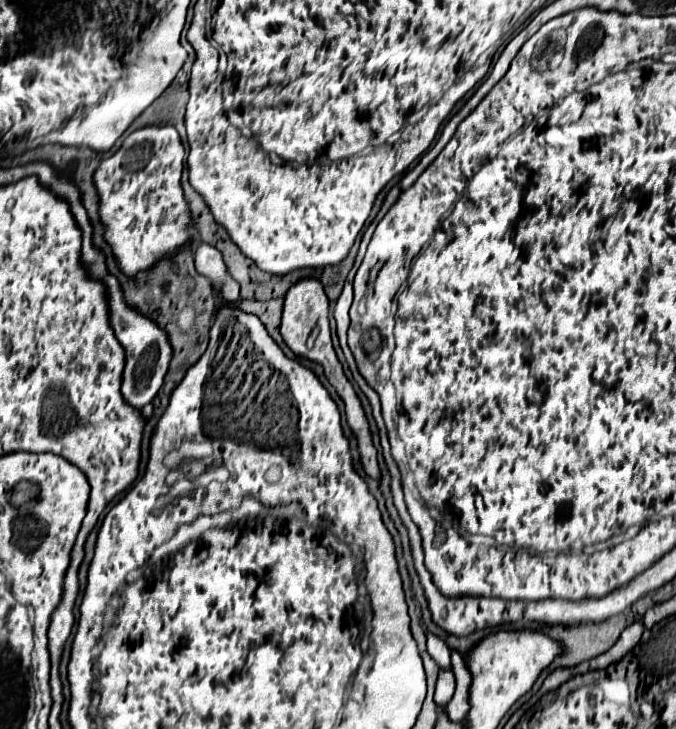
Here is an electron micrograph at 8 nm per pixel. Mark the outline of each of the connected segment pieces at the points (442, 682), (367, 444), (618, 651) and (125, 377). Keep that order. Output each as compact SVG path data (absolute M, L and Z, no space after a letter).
M440 669L436 683L434 701L438 706L446 706L455 691L455 677L451 670Z
M302 279L296 285L292 285L292 289L288 291L286 299L284 299L284 315L282 315L282 327L280 333L284 337L284 343L300 357L306 357L310 361L316 361L324 367L324 375L328 377L328 381L334 385L336 393L340 395L340 399L346 403L346 421L350 425L350 429L354 431L356 439L358 439L358 449L362 455L362 467L366 471L366 475L380 479L380 465L376 459L376 449L372 445L372 433L370 433L370 425L366 421L364 409L360 405L358 395L354 393L350 381L344 375L344 369L332 349L332 339L330 339L330 325L328 325L328 297L322 289L322 283L318 279Z
M626 627L626 629L622 631L620 639L616 641L616 645L614 645L610 651L606 651L606 653L602 653L602 655L586 661L586 663L588 663L592 669L604 669L604 667L608 667L608 665L614 665L614 663L618 663L622 657L626 657L638 641L640 641L640 635L638 635L638 633L630 633L630 627Z
M110 299L110 325L114 327L118 343L126 351L126 363L122 373L122 397L126 399L126 403L130 403L130 407L136 407L140 411L154 399L154 395L164 383L168 363L172 359L168 335L154 321L124 305L124 299Z

